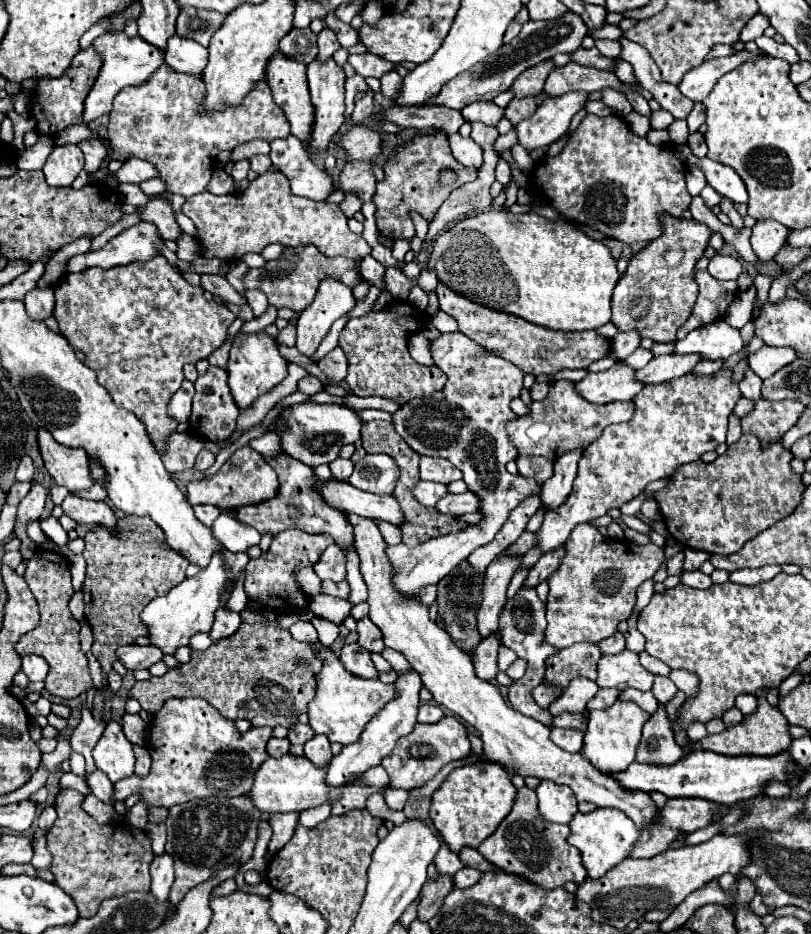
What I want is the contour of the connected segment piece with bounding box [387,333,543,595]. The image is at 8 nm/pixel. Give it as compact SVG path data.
M447 333L435 339L431 343L431 355L435 365L447 375L445 387L429 397L411 399L401 405L401 409L393 413L393 425L405 443L419 455L441 457L461 469L469 491L481 499L479 513L483 513L483 519L465 525L463 531L429 539L417 547L407 547L405 543L389 547L389 561L397 567L393 585L403 595L419 595L425 585L439 583L447 577L477 547L493 541L509 519L509 513L523 499L531 495L539 497L543 487L537 479L511 475L505 469L505 465L517 457L517 447L513 447L513 441L505 431L505 423L517 417L511 409L511 401L521 395L523 373L513 363L499 359L463 333Z

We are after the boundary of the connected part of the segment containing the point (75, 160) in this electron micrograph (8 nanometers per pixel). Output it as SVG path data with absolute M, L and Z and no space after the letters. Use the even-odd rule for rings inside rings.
M55 145L43 165L43 175L51 187L69 187L85 165L83 153L77 145Z

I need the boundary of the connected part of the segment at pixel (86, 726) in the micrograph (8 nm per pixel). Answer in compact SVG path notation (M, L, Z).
M83 707L81 723L77 725L77 729L75 729L73 735L71 735L71 747L73 747L73 751L77 751L77 753L81 753L85 759L89 759L89 761L87 761L87 773L85 773L85 777L89 775L89 771L95 769L91 751L93 751L93 747L97 745L97 741L101 739L105 725L107 725L105 721L97 721L97 719L91 715L91 709L89 709L89 707Z

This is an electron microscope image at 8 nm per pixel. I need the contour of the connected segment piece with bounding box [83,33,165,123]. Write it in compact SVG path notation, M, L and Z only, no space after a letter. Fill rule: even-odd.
M105 33L93 41L93 47L99 51L103 59L103 67L99 71L99 77L95 85L91 87L87 99L85 99L85 111L83 111L83 123L89 123L105 113L111 111L111 101L113 97L123 89L131 85L141 85L145 79L149 79L159 65L163 65L163 53L157 47L151 47L143 39L135 37L129 39L125 33Z

